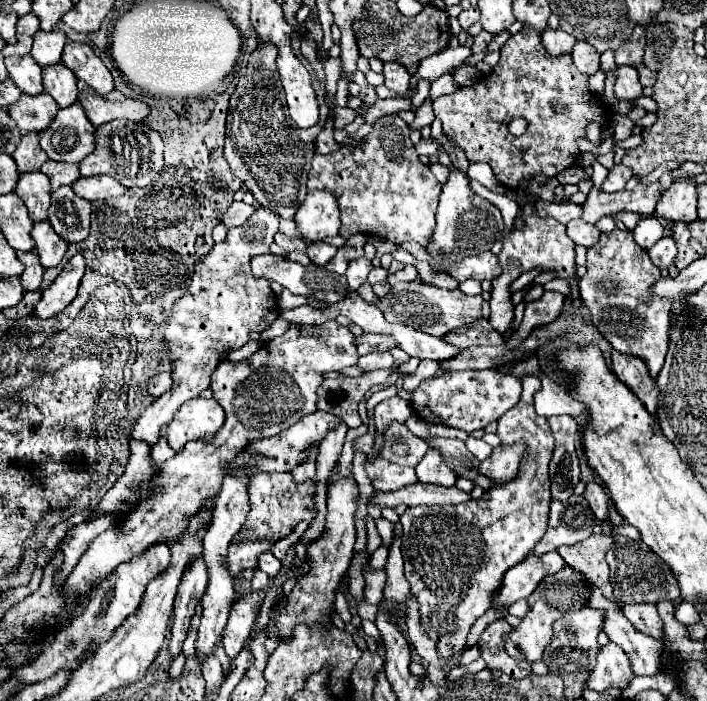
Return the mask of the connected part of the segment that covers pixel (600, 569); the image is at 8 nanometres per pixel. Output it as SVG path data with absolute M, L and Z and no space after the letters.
M591 534L587 540L575 546L561 546L561 558L587 576L591 582L609 582L609 570L605 562L605 552L613 544L613 536L609 534Z

